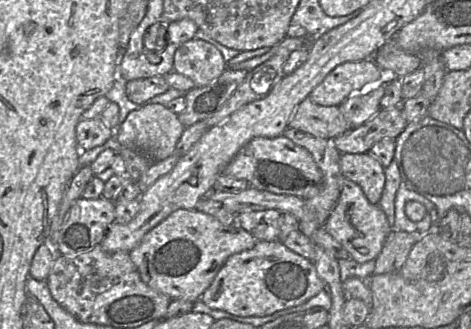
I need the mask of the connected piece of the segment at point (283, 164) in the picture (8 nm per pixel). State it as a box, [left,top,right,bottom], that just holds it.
[224,135,322,199]

